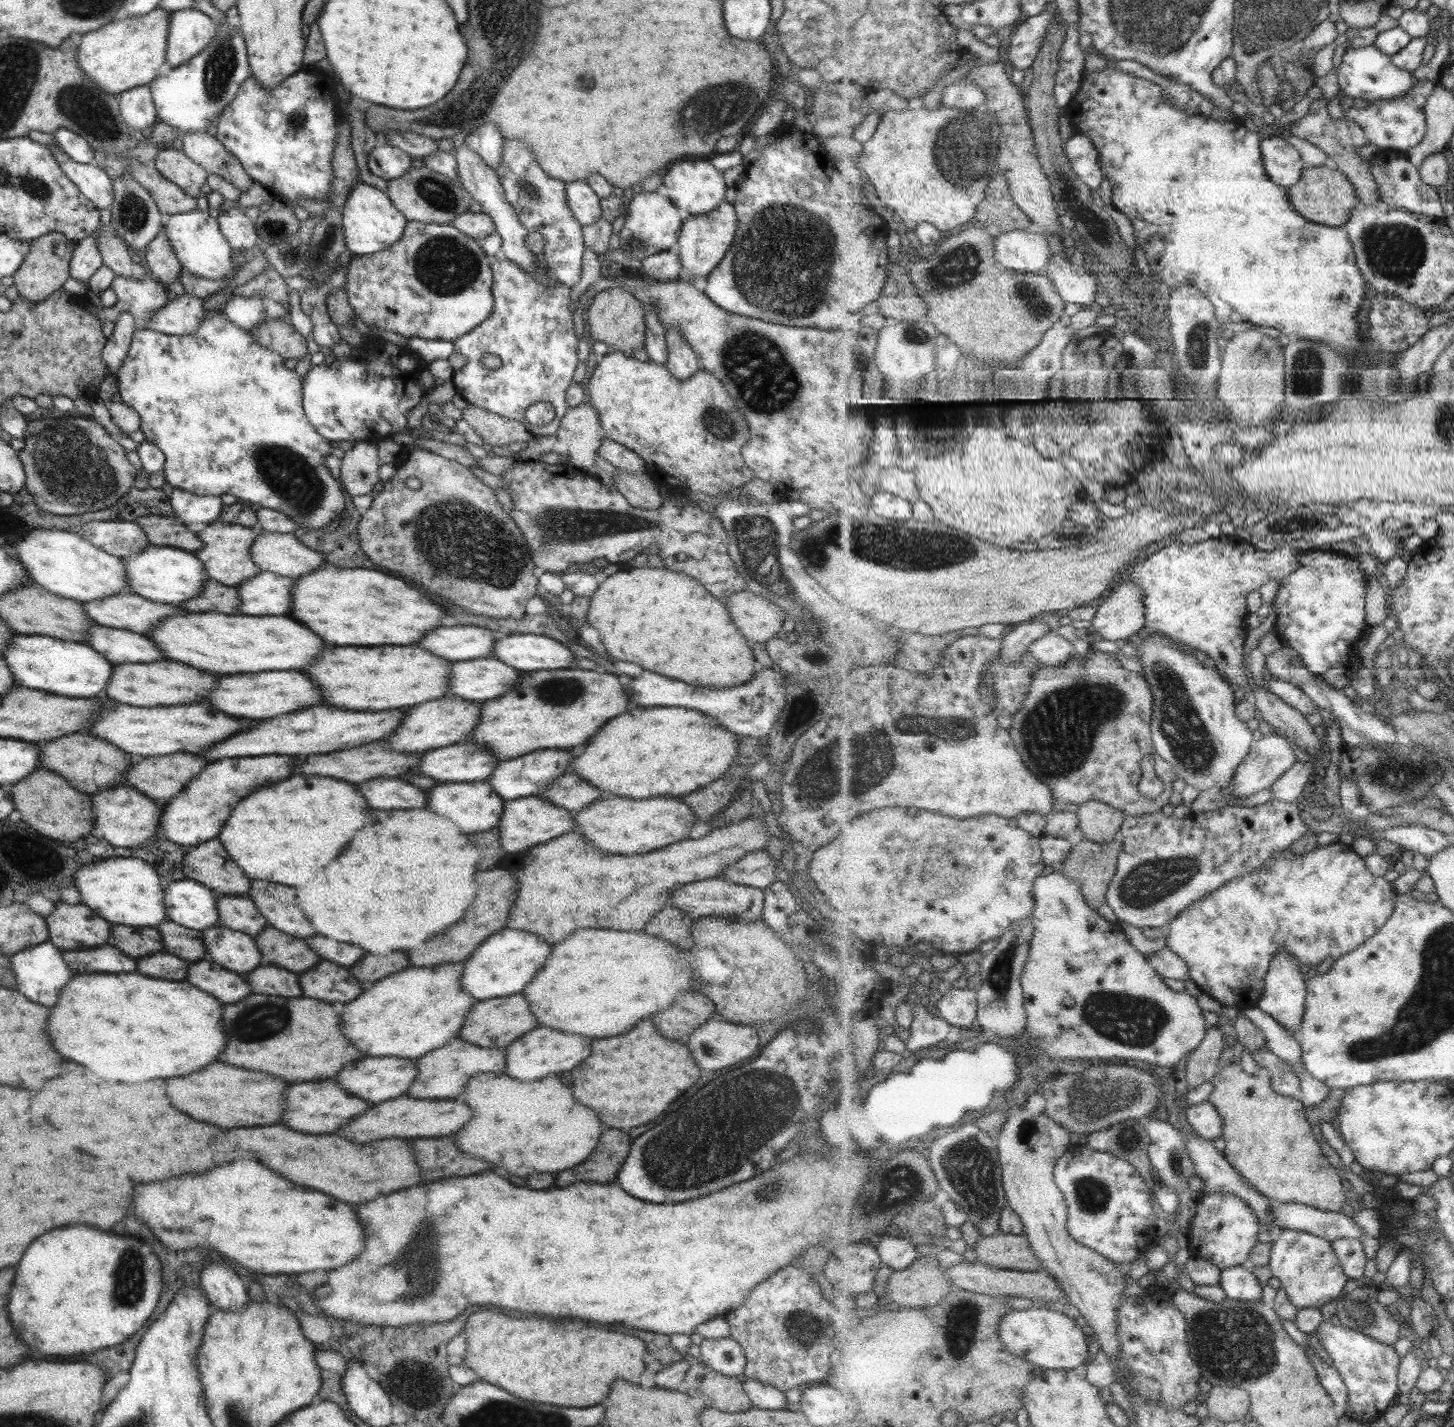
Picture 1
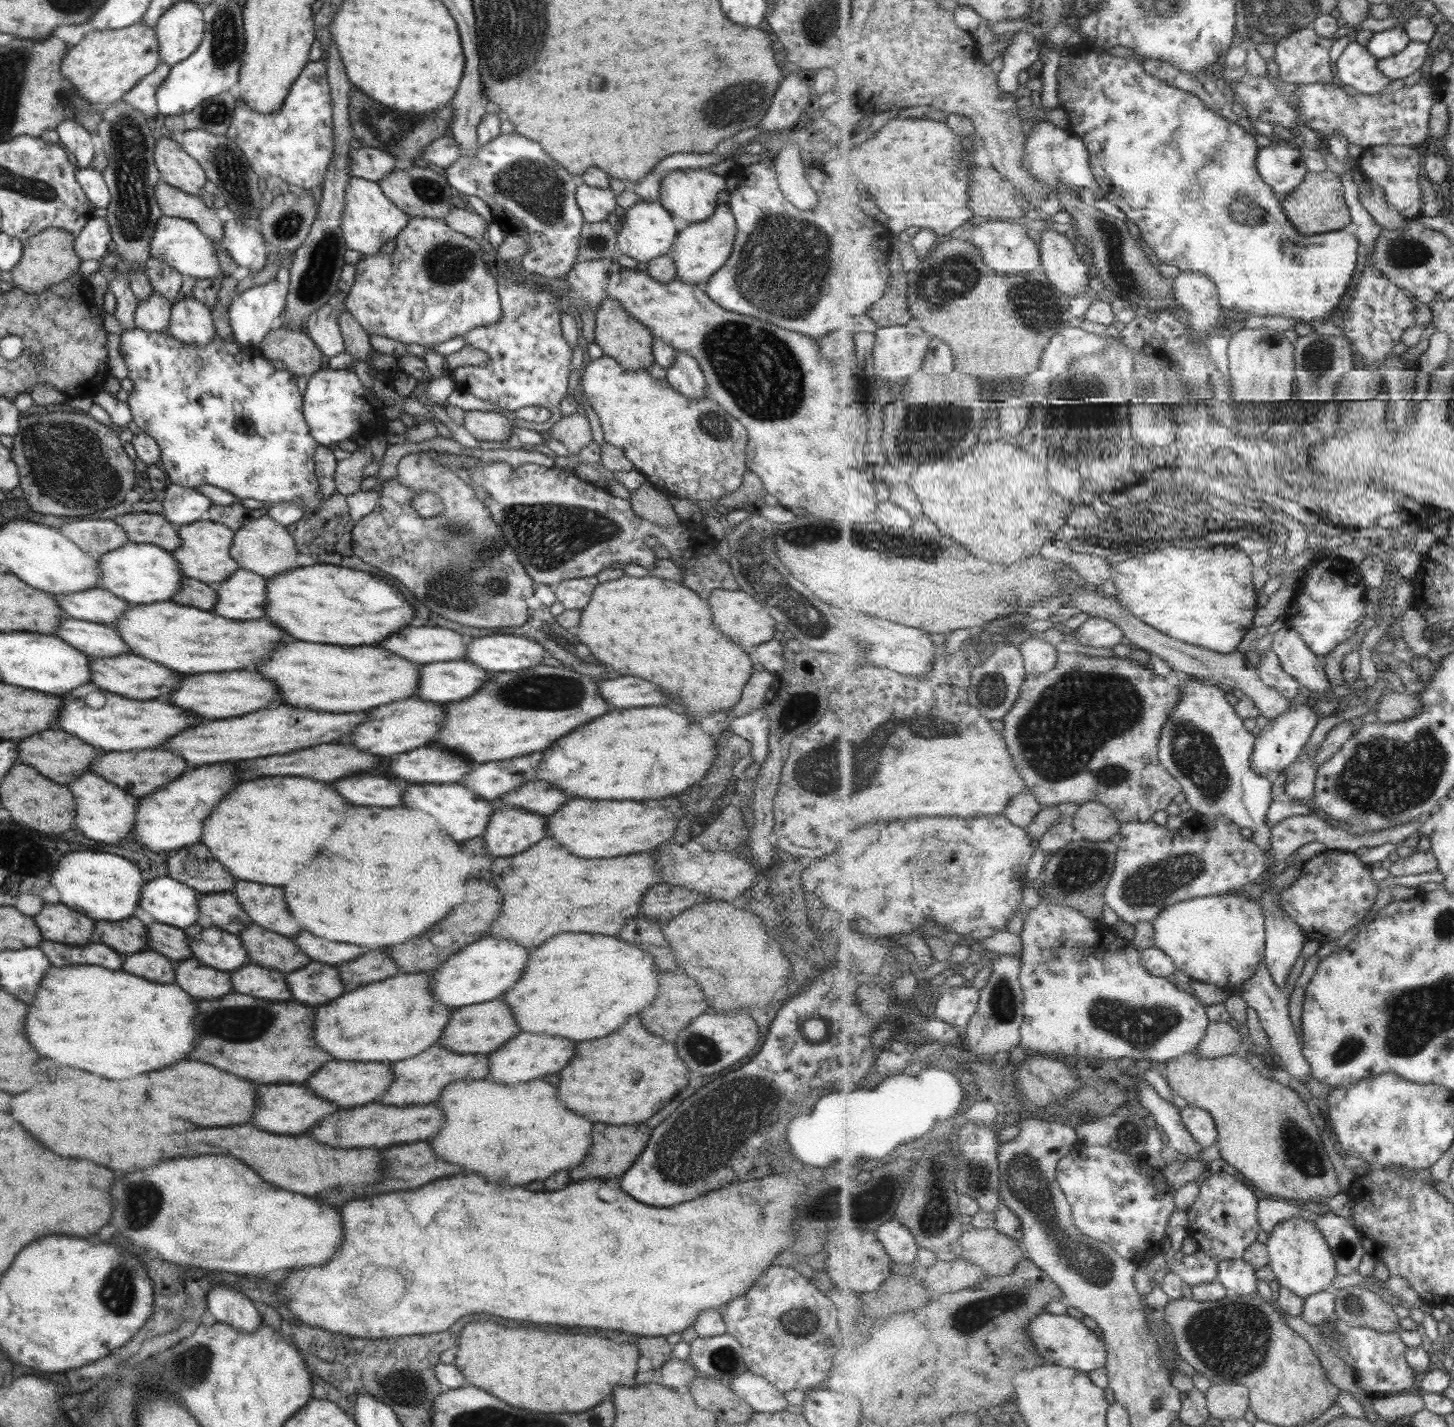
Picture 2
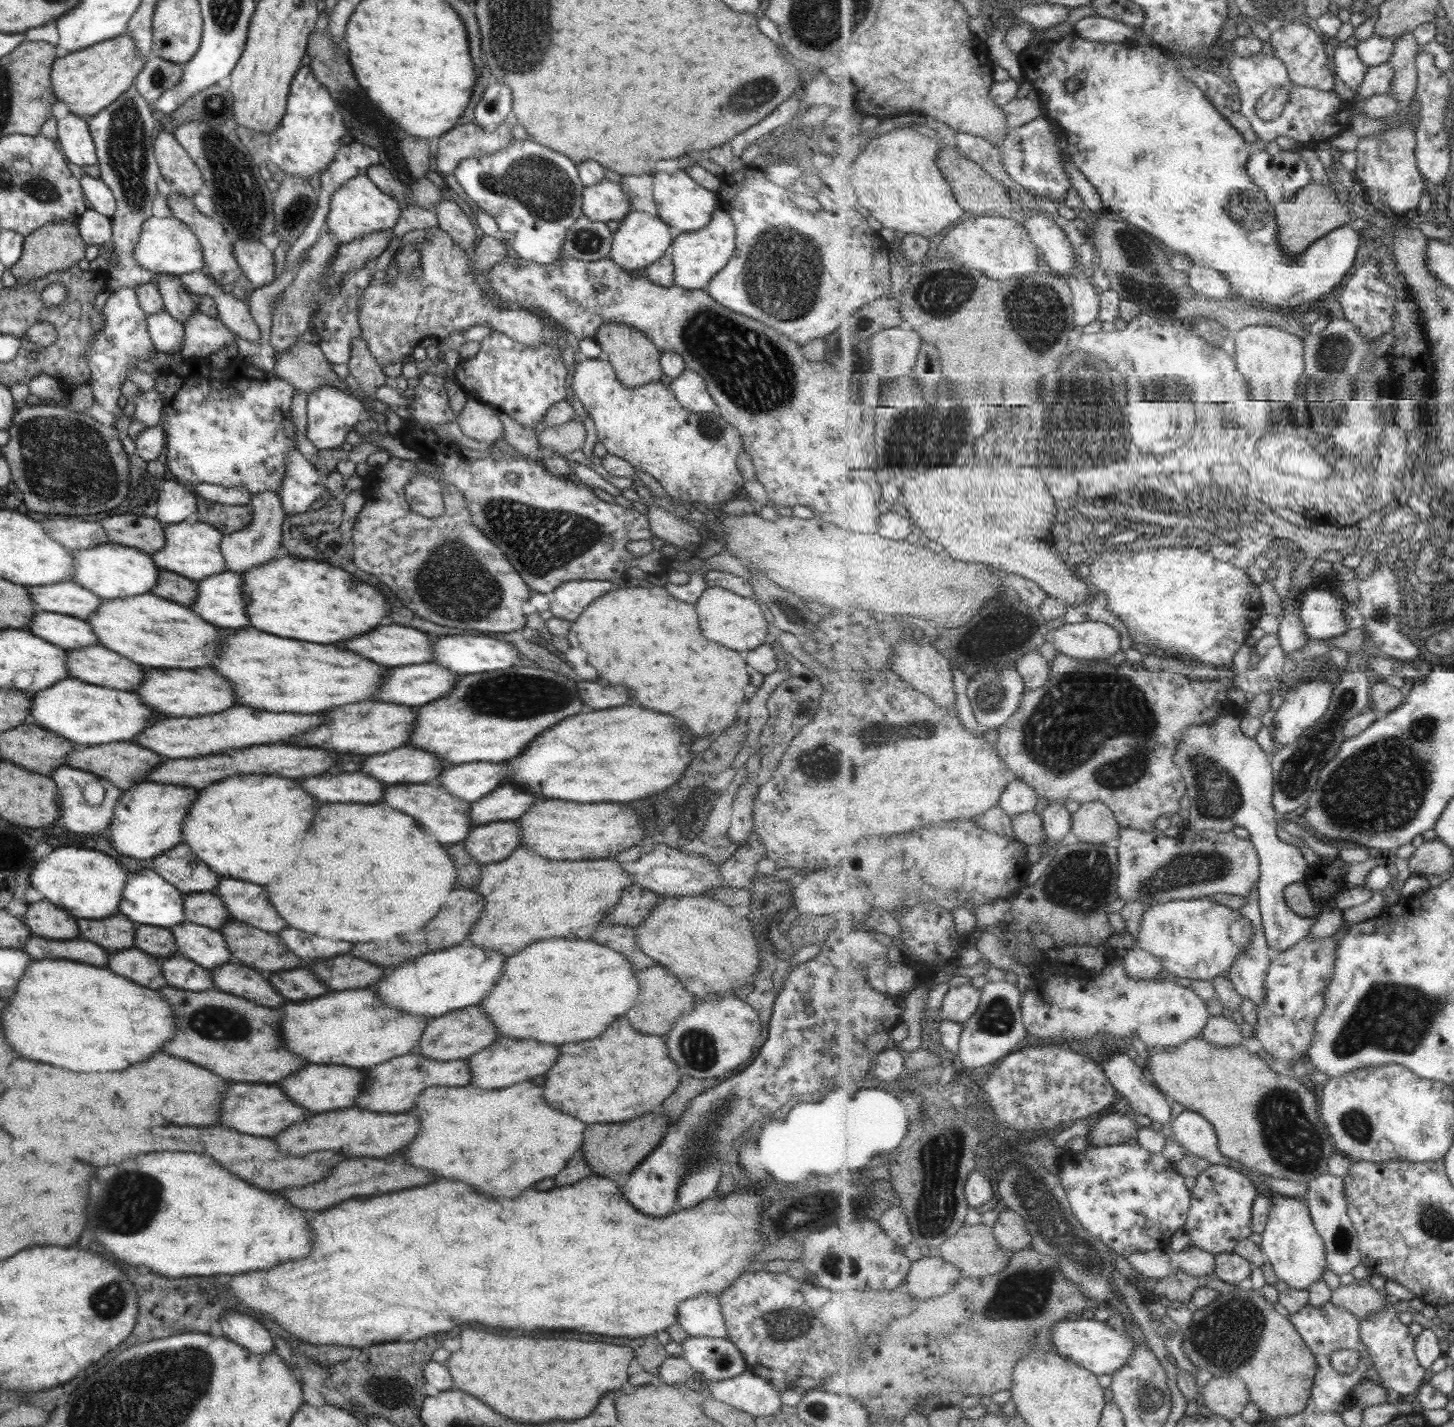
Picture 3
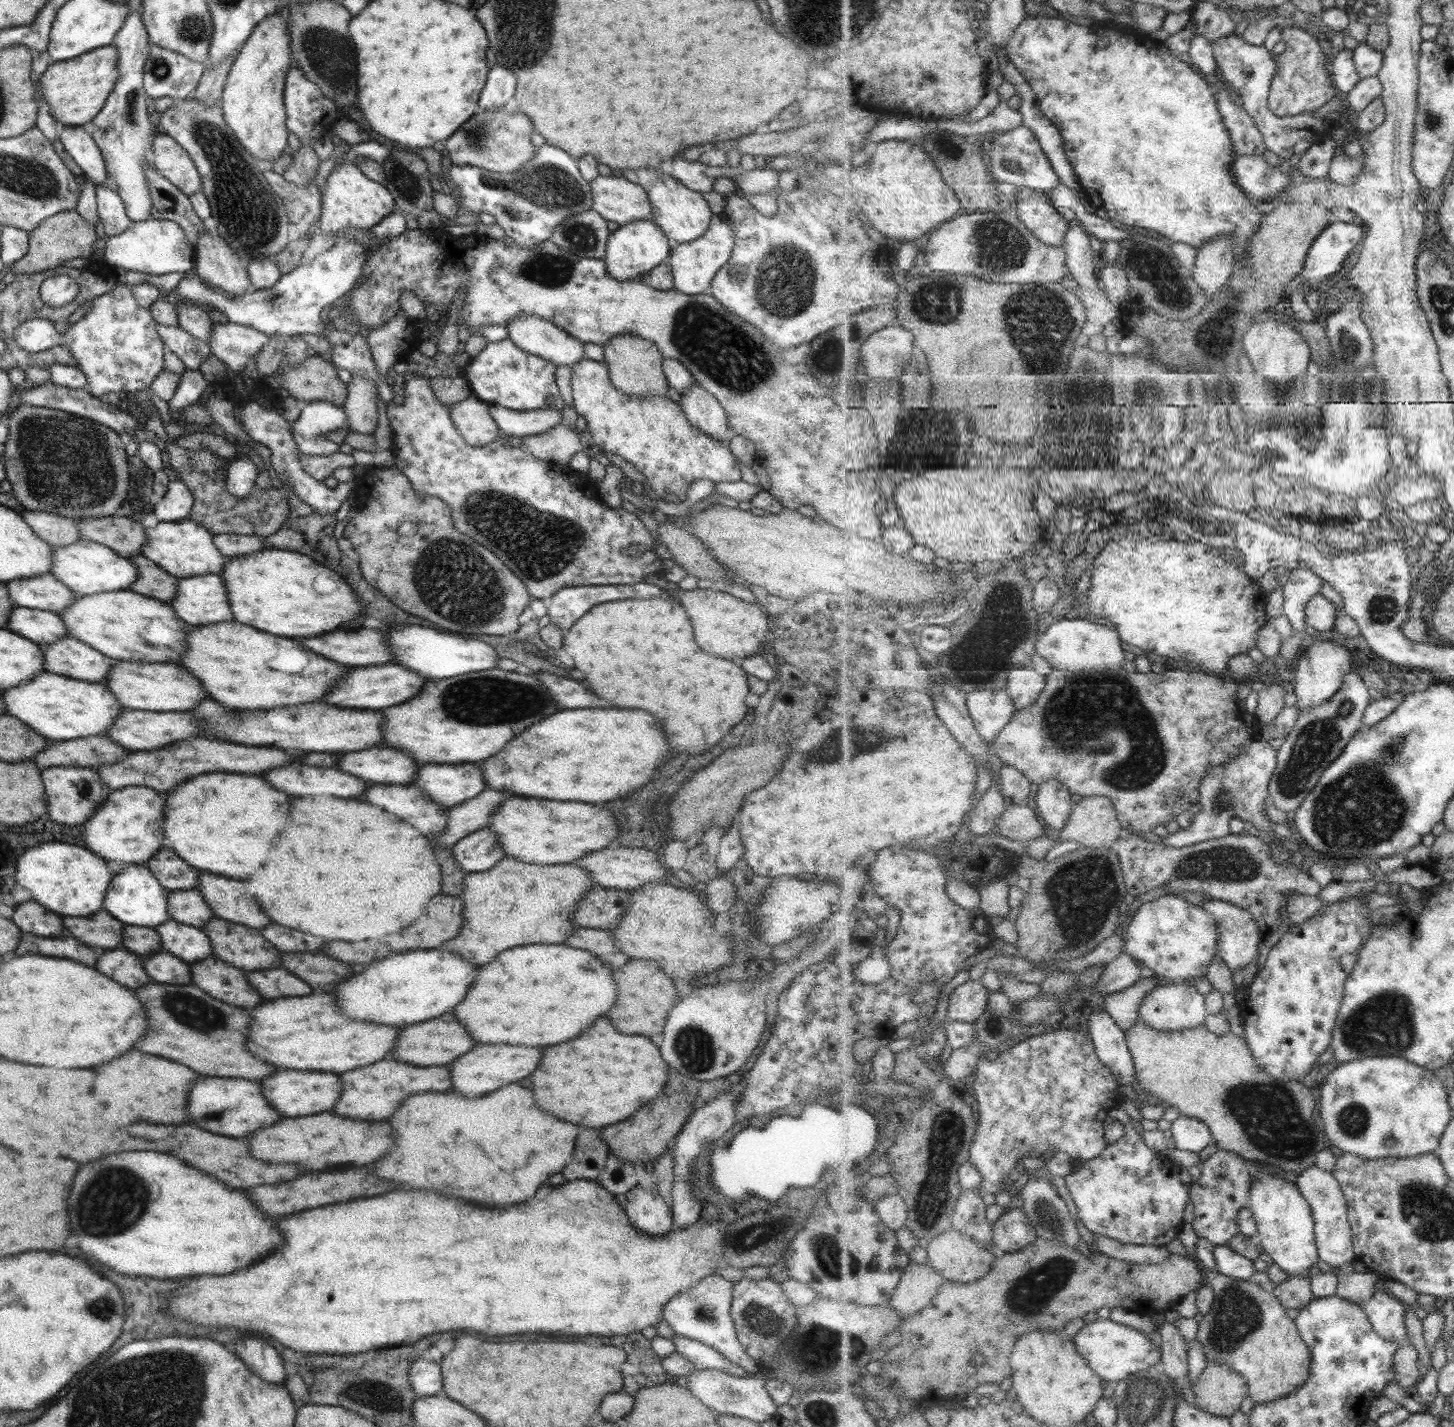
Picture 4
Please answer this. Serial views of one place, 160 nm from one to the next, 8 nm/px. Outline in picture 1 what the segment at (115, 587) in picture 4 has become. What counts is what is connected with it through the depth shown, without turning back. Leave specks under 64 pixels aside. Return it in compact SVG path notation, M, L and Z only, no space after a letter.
M149 544L139 554L125 558L127 591L148 601L178 606L181 602L197 598L207 579L204 564L193 553L167 546Z

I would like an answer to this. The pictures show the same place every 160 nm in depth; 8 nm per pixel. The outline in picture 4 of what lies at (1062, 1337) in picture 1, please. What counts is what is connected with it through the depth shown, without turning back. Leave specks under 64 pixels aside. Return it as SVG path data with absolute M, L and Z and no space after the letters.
M1097 1318L1096 1321L1087 1323L1073 1336L1073 1341L1078 1346L1078 1352L1090 1363L1090 1367L1113 1385L1140 1370L1160 1367L1162 1362L1162 1351L1151 1342L1147 1334L1108 1318Z

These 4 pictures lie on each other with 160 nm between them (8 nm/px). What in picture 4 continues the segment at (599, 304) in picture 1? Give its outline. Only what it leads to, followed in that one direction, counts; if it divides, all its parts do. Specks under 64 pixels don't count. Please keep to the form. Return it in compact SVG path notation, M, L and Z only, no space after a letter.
M630 334L617 335L602 344L602 353L609 380L617 390L636 397L667 396L668 384L661 366L663 358L651 341Z

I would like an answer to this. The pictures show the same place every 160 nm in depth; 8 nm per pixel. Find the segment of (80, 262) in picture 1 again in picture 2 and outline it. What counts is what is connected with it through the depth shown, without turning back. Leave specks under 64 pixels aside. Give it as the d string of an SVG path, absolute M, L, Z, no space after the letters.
M93 217L74 235L73 250L83 260L97 260L104 258L107 244L111 241L108 222L103 217Z

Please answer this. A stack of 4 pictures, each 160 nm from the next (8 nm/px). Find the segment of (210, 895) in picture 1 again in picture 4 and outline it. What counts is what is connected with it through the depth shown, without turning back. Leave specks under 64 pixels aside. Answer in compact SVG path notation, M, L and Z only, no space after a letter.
M127 865L121 873L113 875L104 894L103 906L113 918L124 925L140 926L153 929L170 919L167 896L169 891L159 884L151 871L143 865Z

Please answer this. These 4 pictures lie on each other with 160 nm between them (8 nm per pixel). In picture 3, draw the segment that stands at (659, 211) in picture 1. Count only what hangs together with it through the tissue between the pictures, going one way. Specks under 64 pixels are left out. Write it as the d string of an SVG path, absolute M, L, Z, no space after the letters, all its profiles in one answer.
M630 210L619 223L612 234L611 250L607 257L621 269L630 272L634 268L645 268L659 257L668 255L672 239L668 226L657 215Z

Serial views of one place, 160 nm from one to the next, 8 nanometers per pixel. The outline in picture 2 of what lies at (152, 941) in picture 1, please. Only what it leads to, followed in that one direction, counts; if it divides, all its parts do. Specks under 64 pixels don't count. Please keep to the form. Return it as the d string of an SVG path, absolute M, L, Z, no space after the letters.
M136 917L117 922L97 922L94 928L92 942L104 944L121 956L149 950L146 926Z

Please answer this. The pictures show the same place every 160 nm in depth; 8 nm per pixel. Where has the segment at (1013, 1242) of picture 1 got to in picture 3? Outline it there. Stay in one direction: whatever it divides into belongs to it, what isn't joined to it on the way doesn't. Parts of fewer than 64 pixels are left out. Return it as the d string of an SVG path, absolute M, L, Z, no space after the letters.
M982 1223L962 1226L939 1250L940 1256L959 1268L963 1277L988 1277L1003 1272L1010 1265L1011 1254L999 1244L994 1229Z

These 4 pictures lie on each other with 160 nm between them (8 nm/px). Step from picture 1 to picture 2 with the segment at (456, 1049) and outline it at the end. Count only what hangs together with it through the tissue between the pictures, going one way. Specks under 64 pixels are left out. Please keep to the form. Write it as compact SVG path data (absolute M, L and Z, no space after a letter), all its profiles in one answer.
M435 1044L407 1058L390 1064L395 1076L395 1082L389 1086L389 1092L385 1092L379 1102L391 1104L391 1106L409 1106L409 1104L429 1104L435 1102L450 1082L458 1080L487 1079L489 1074L487 1055L484 1054L455 1054L439 1044Z

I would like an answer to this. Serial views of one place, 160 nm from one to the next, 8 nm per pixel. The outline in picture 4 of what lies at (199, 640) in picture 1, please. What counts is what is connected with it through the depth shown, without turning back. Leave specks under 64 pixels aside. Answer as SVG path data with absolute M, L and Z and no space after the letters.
M114 591L76 596L74 601L59 612L68 636L84 642L107 656L131 662L179 662L185 650L189 626L175 618L166 603L135 594L131 591Z

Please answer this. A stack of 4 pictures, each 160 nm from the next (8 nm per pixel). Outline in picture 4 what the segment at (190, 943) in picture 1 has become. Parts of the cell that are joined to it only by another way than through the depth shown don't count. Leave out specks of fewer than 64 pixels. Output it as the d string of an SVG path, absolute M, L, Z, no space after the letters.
M123 925L122 936L121 948L141 958L164 952L155 929Z

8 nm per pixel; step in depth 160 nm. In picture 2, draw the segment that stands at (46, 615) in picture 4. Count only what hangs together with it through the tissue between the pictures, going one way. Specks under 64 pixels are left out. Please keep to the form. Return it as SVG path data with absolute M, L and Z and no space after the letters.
M69 617L62 618L58 623L56 634L53 635L90 659L129 654L126 642L123 642L113 626L106 627Z

